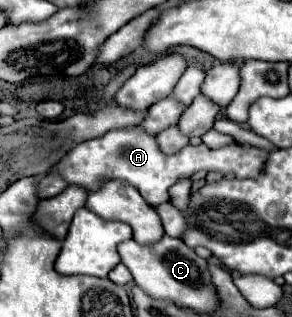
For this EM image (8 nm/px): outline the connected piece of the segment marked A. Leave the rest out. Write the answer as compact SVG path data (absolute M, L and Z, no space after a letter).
M133 126L127 130L111 130L101 138L93 138L89 142L81 142L77 150L67 154L53 170L57 170L69 184L81 184L89 190L97 190L105 180L123 180L139 190L149 206L159 206L169 200L169 188L183 180L191 178L195 172L221 172L223 176L233 174L237 178L259 178L261 170L265 170L269 152L251 144L231 142L221 148L207 148L205 144L191 146L187 144L175 154L163 154L157 136L145 132L141 126Z

